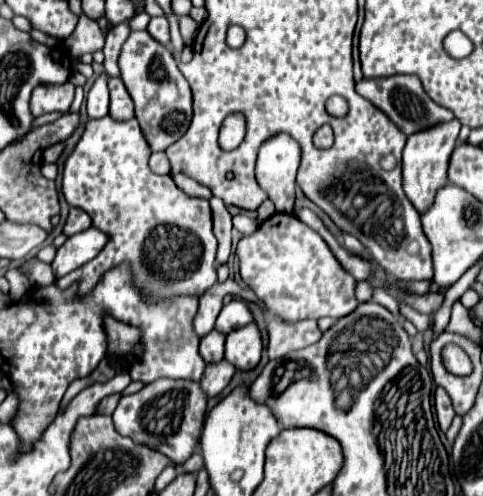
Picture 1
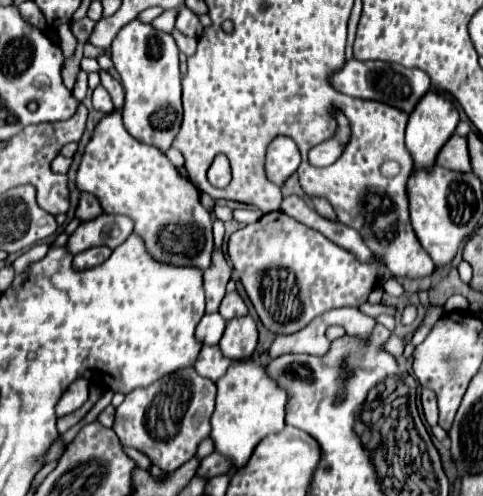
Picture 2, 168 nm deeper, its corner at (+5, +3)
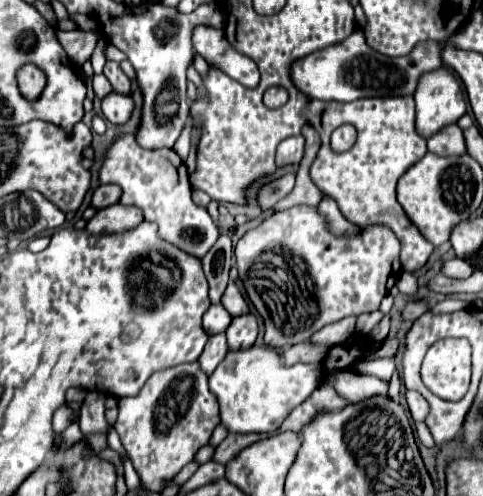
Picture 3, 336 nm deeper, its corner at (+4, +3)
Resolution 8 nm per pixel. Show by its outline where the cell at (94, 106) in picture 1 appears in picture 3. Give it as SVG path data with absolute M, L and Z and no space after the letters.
M111 94L111 96L105 96L105 100L101 100L101 110L109 122L125 124L131 116L133 100L131 100L131 96Z

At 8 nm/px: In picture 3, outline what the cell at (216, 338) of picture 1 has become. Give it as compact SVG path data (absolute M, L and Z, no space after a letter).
M221 304L211 306L203 316L203 328L209 336L225 332L229 324L231 324L231 316L229 316L229 312L225 312L225 308Z

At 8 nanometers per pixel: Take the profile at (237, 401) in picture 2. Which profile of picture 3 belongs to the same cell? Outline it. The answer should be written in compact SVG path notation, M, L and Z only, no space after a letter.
M253 346L249 350L229 352L225 360L209 376L209 390L217 396L221 406L221 424L229 432L275 432L285 416L297 408L311 392L323 382L325 372L315 364L293 364L283 366L281 356L273 348Z

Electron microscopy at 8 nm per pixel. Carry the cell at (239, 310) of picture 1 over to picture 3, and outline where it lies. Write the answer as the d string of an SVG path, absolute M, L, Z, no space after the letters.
M229 282L227 290L225 290L223 298L221 298L221 304L225 306L225 310L227 310L231 316L241 316L241 314L247 314L247 312L249 312L249 306L247 306L245 298L241 296L239 288L237 288L233 282Z

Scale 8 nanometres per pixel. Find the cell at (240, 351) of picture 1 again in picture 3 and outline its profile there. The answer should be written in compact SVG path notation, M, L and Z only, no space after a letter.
M243 314L233 318L227 328L227 344L231 350L251 348L257 338L257 318L253 314Z

